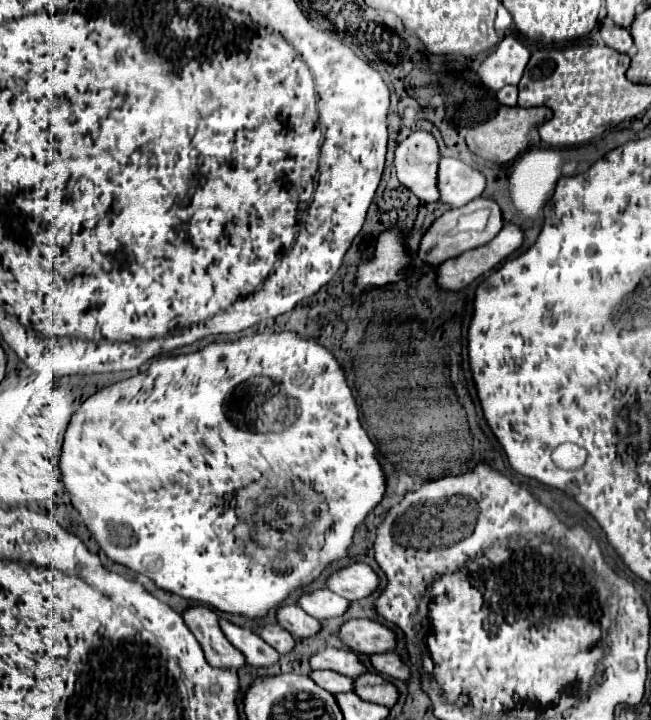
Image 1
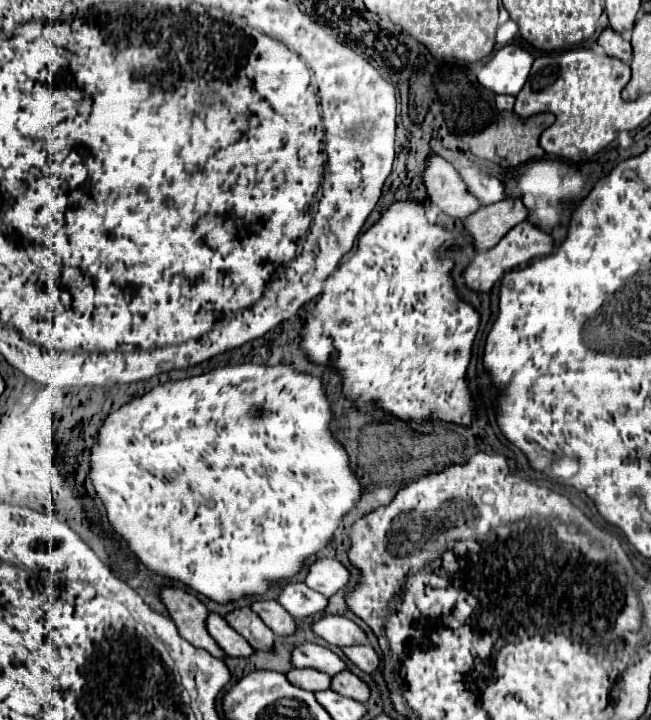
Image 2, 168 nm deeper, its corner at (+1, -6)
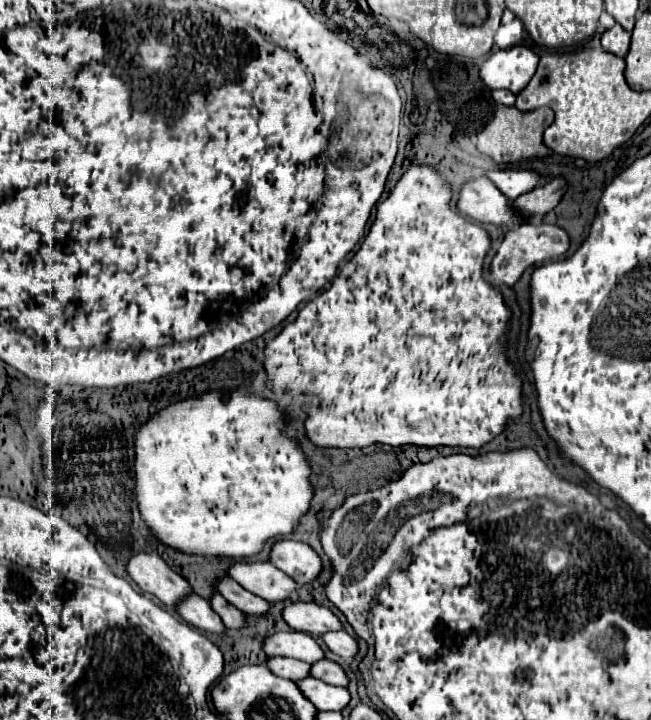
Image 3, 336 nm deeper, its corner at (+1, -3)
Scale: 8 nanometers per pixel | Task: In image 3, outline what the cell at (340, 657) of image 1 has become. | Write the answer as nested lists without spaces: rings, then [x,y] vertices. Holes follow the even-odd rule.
[[[281,631],[271,635],[265,641],[265,651],[269,653],[269,657],[291,657],[311,665],[325,659],[319,643],[311,635],[299,631]]]

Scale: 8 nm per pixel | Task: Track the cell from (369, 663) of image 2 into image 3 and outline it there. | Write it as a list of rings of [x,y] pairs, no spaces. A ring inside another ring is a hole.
[[[335,631],[335,633],[325,633],[323,641],[327,643],[327,647],[337,653],[339,657],[345,659],[353,659],[359,653],[359,643],[355,637],[351,637],[347,631]]]

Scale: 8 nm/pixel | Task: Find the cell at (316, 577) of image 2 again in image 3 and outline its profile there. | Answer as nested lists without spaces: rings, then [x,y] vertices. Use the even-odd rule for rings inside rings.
[[[283,539],[271,549],[271,563],[293,577],[299,585],[309,585],[321,575],[321,557],[307,543]]]

